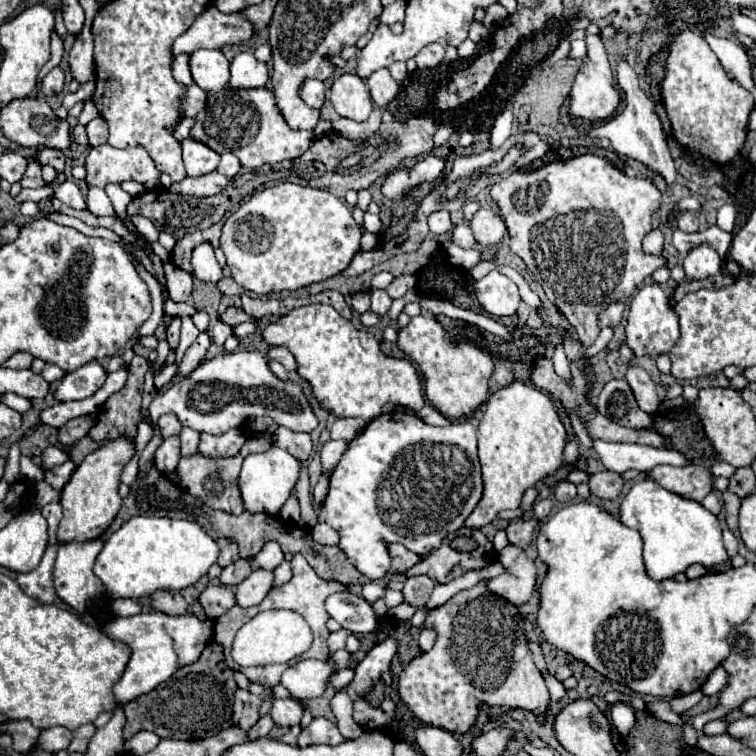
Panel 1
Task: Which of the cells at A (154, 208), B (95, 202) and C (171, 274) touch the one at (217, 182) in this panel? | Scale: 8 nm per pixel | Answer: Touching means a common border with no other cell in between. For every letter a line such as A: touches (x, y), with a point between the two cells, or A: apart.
A: touches (199, 197)
B: apart
C: apart

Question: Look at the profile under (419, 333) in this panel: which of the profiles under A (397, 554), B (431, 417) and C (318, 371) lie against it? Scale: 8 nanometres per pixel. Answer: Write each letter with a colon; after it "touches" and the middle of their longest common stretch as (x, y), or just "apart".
A: apart
B: touches (439, 411)
C: touches (419, 377)

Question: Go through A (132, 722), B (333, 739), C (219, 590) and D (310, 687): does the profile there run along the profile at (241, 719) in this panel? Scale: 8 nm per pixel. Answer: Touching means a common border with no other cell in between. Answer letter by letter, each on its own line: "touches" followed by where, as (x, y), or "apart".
A: touches (231, 707)
B: apart
C: apart
D: apart

